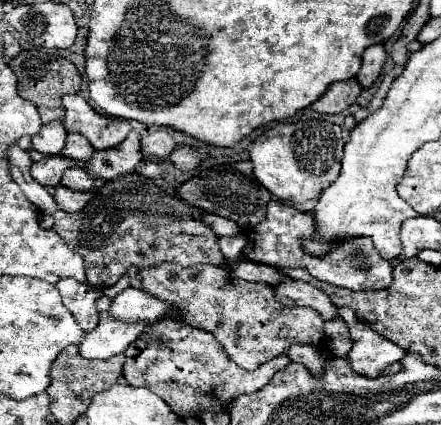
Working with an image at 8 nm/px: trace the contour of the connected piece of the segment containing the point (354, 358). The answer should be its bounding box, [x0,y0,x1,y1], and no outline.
[347,331,405,377]

